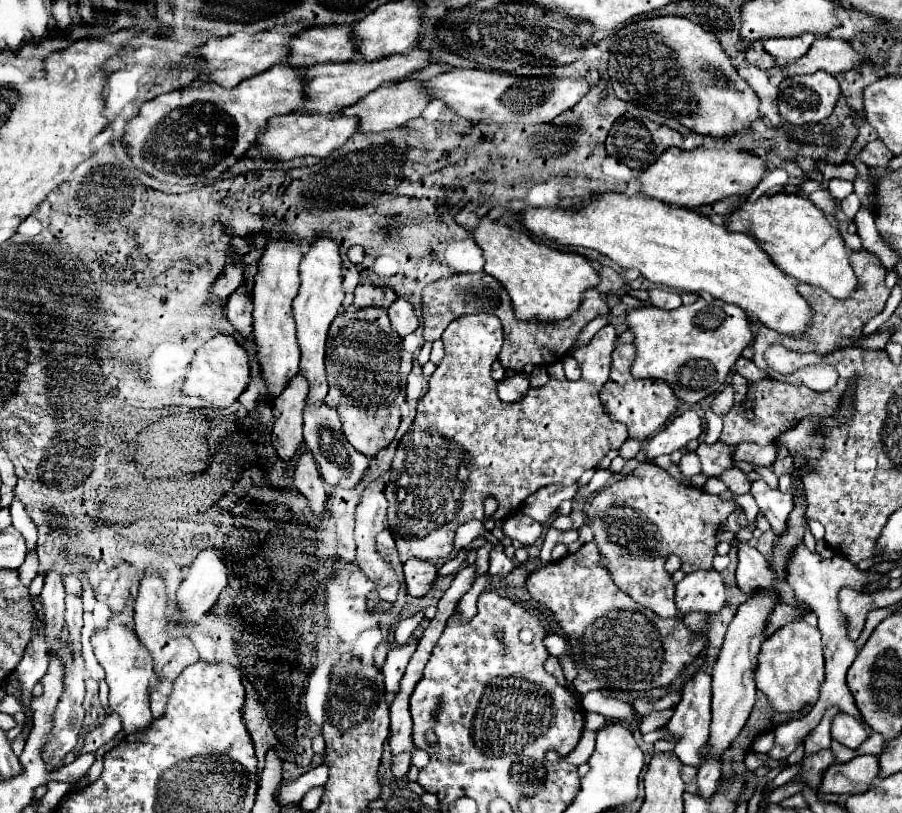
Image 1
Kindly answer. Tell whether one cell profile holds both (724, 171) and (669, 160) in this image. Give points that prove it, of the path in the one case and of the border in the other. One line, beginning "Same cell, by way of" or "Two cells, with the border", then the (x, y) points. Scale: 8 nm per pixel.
Same cell, by way of (697, 162)

